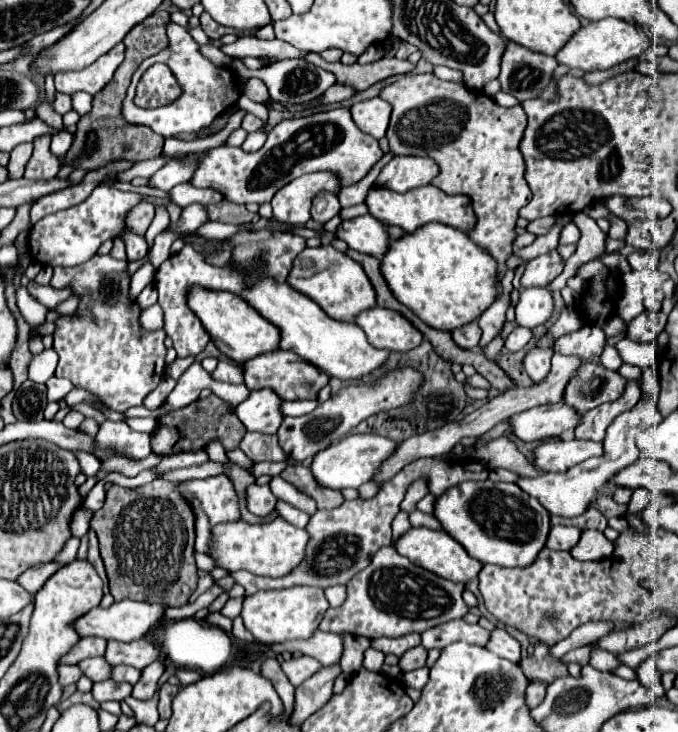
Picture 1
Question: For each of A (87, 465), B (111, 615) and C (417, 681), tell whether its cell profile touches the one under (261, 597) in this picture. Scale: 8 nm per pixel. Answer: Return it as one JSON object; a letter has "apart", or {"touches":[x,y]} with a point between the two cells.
{"A":"apart","B":"apart","C":"apart"}

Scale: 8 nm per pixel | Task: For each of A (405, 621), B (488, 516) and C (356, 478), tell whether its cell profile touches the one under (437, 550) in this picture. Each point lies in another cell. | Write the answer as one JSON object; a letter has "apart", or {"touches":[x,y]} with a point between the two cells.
{"A":{"touches":[424,567]},"B":{"touches":[463,547]},"C":"apart"}

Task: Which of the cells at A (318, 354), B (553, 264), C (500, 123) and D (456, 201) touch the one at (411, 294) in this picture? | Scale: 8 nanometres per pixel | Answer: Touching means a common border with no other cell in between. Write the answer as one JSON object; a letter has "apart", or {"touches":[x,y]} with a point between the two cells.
{"A":"apart","B":"apart","C":{"touches":[485,251]},"D":{"touches":[440,223]}}

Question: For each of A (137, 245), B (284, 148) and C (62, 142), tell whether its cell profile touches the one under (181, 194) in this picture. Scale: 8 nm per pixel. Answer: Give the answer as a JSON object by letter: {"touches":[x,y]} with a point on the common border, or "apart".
{"A":"apart","B":{"touches":[207,187]},"C":"apart"}

